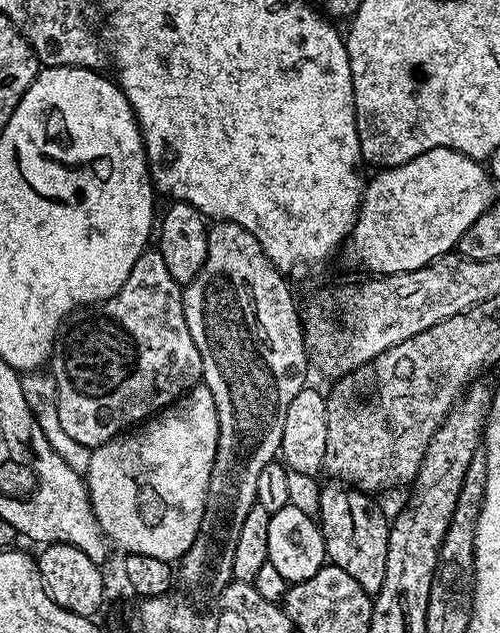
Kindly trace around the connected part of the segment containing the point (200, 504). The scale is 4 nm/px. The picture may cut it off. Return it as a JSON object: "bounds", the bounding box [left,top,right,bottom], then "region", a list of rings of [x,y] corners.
{"bounds":[84,383,218,562],"region":[[[198,383],[172,405],[166,405],[148,423],[121,433],[92,450],[89,471],[84,478],[97,521],[106,538],[116,548],[118,545],[125,549],[126,554],[155,555],[155,559],[180,562],[191,543],[195,543],[195,535],[201,526],[218,439],[215,398],[205,384]]]}

